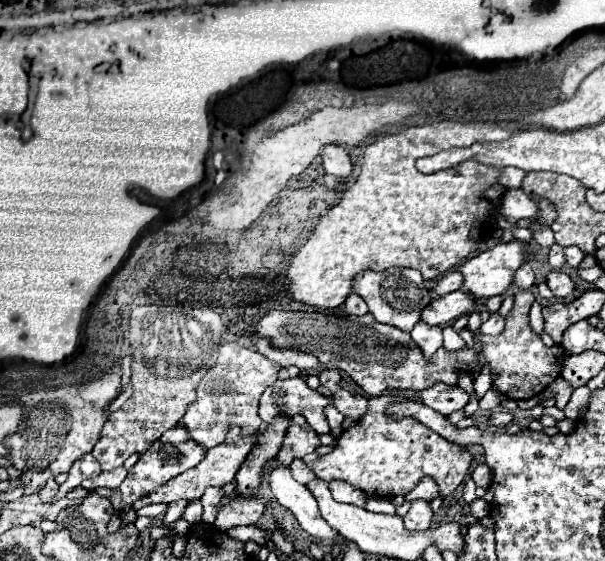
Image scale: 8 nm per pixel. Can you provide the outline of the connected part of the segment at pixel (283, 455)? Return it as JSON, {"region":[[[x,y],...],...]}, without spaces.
{"region":[[[292,424],[286,430],[282,448],[278,452],[278,462],[282,466],[290,466],[292,460],[304,458],[306,454],[314,452],[318,446],[320,446],[320,438],[314,430],[306,430],[306,428],[300,428],[300,426]]]}

